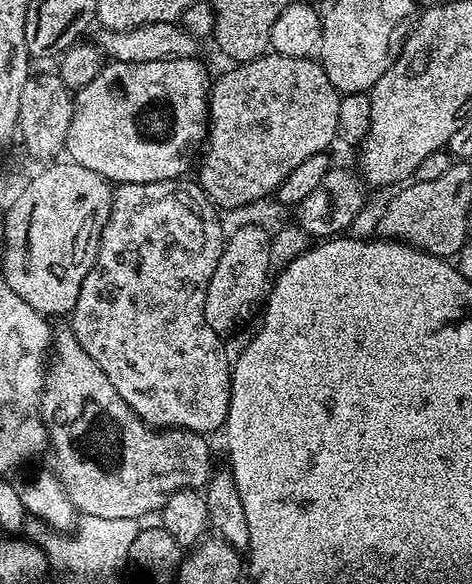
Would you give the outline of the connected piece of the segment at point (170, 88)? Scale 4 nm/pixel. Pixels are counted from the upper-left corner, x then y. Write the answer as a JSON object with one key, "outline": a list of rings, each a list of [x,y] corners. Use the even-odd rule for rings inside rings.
{"outline":[[[188,56],[155,62],[106,63],[101,73],[91,78],[87,86],[76,89],[73,96],[73,117],[65,143],[68,159],[95,170],[95,174],[114,185],[184,177],[188,173],[189,152],[196,153],[207,140],[211,76],[199,61]]]}

